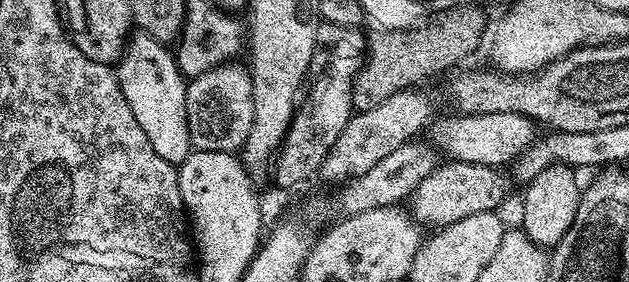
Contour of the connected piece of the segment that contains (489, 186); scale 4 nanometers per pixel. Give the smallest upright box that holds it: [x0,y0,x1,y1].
[406,161,510,228]

